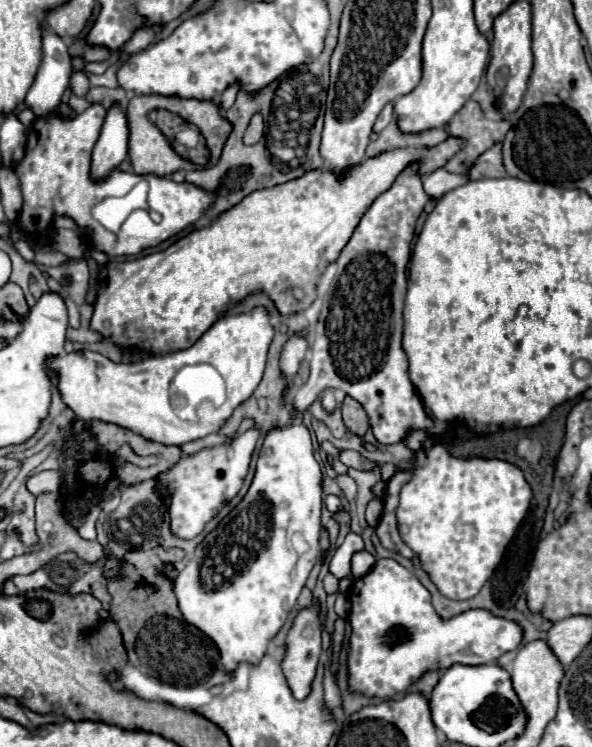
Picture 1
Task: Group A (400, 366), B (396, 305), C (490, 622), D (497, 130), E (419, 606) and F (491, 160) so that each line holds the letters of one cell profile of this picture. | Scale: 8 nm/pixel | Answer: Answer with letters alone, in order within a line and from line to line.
A B
C E
D
F

